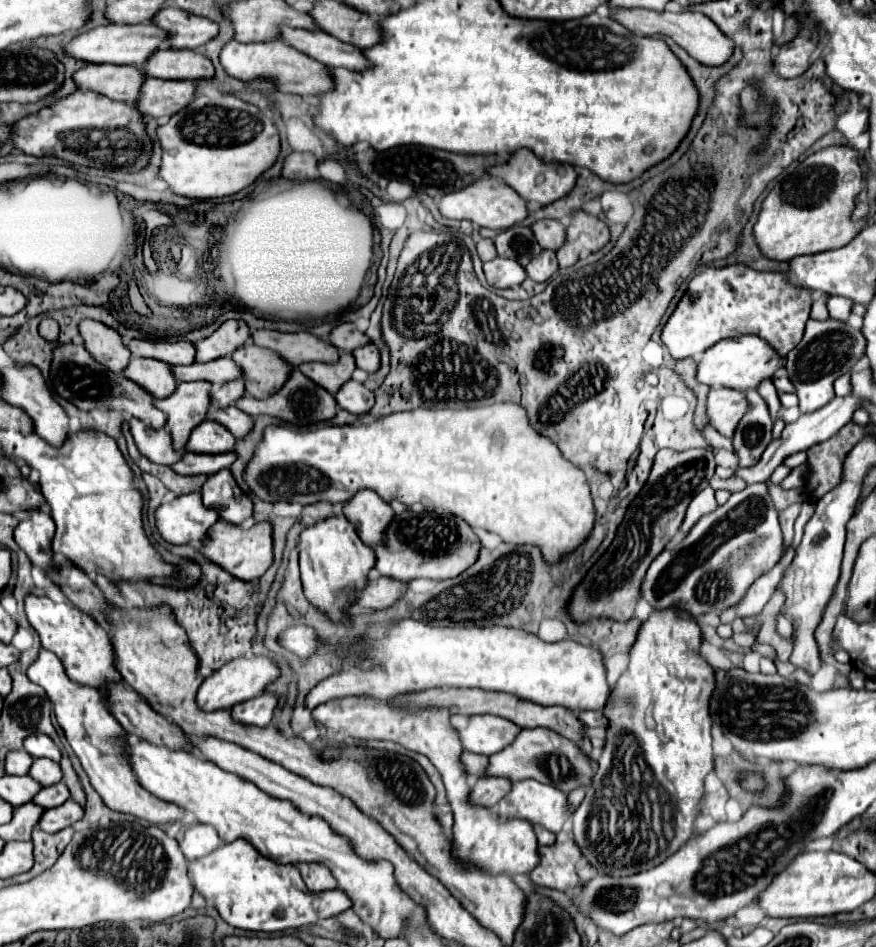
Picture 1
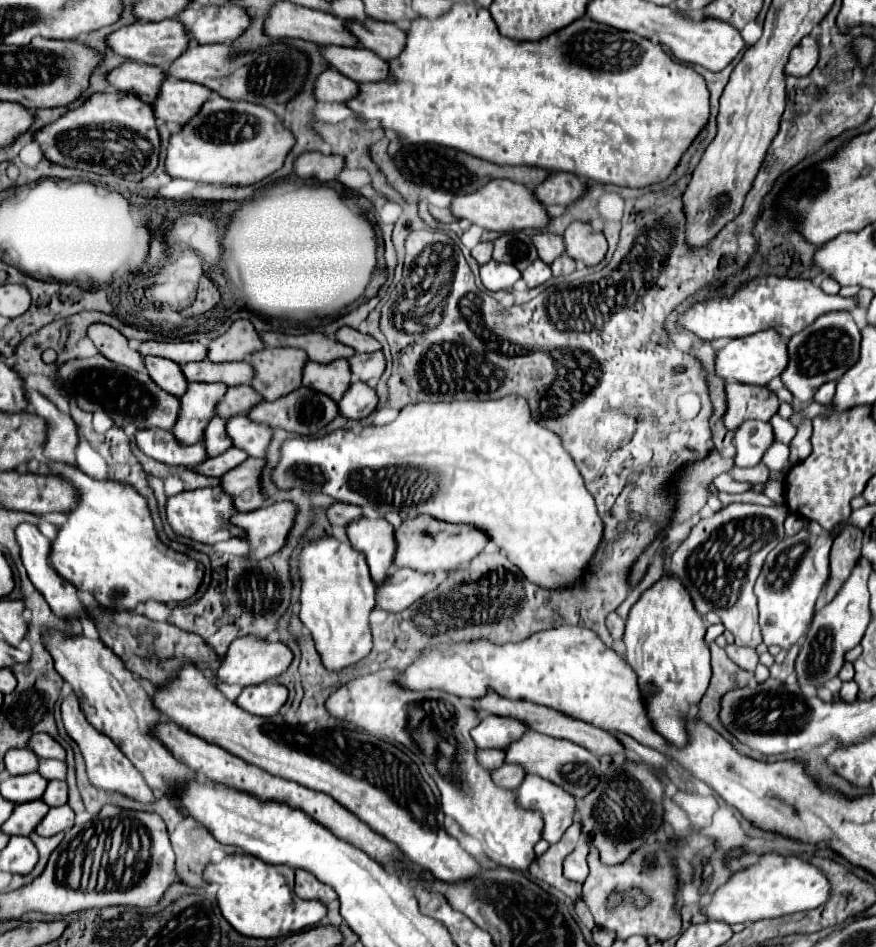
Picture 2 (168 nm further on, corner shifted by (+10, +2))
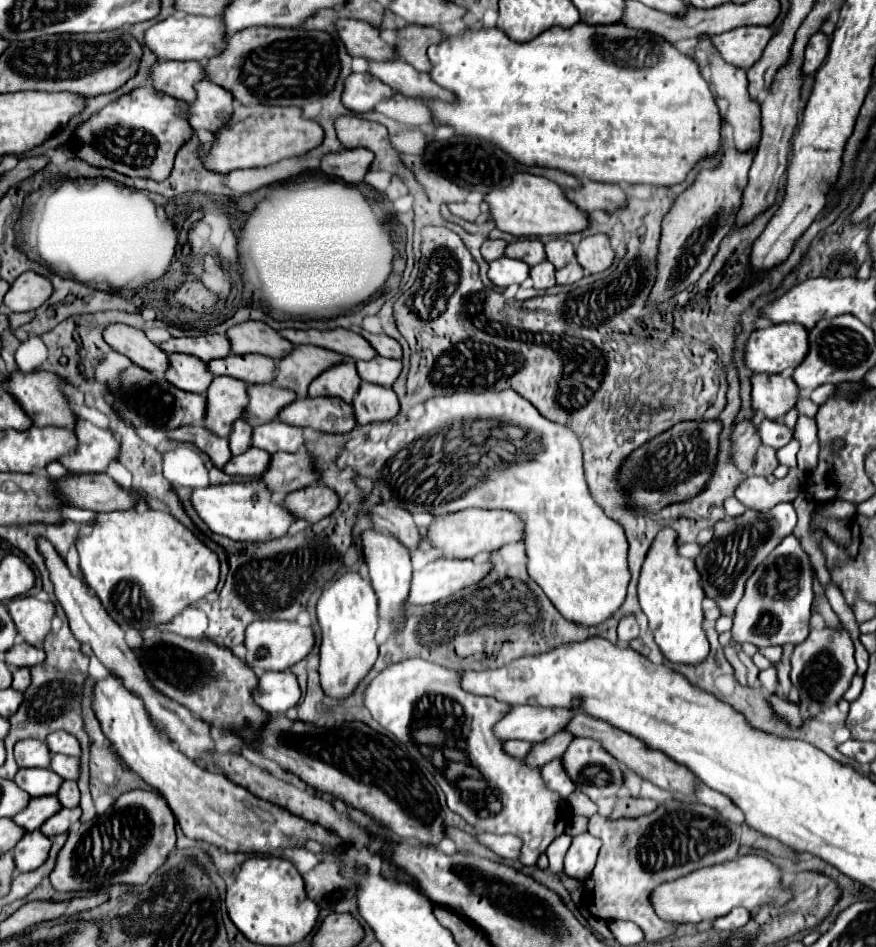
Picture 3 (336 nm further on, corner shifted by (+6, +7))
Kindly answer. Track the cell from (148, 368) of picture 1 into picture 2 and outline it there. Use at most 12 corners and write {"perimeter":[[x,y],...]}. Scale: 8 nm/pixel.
{"perimeter":[[144,358],[148,376],[168,394],[180,398],[188,382],[180,364]]}

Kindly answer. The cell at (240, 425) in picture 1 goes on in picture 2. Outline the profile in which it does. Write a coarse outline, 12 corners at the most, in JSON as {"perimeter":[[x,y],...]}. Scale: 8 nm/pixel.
{"perimeter":[[242,414],[226,420],[236,448],[264,458],[272,428]]}

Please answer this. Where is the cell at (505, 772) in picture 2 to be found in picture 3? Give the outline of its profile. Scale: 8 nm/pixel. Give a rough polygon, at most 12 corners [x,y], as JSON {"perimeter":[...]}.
{"perimeter":[[560,731],[536,743],[526,757],[528,765],[542,767],[562,757],[574,733]]}

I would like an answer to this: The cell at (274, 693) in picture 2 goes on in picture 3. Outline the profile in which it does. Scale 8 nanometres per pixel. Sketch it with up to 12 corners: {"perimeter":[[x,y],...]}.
{"perimeter":[[292,671],[260,677],[254,701],[268,713],[286,713],[300,701]]}

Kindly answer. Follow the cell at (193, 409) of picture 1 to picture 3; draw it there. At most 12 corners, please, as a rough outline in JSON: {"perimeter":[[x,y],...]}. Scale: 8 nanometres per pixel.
{"perimeter":[[216,377],[206,391],[206,429],[228,437],[248,405],[246,383]]}

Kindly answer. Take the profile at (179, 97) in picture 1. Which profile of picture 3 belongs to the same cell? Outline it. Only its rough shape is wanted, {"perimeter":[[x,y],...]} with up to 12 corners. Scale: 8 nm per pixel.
{"perimeter":[[210,81],[196,85],[188,121],[218,133],[232,111],[230,91]]}

